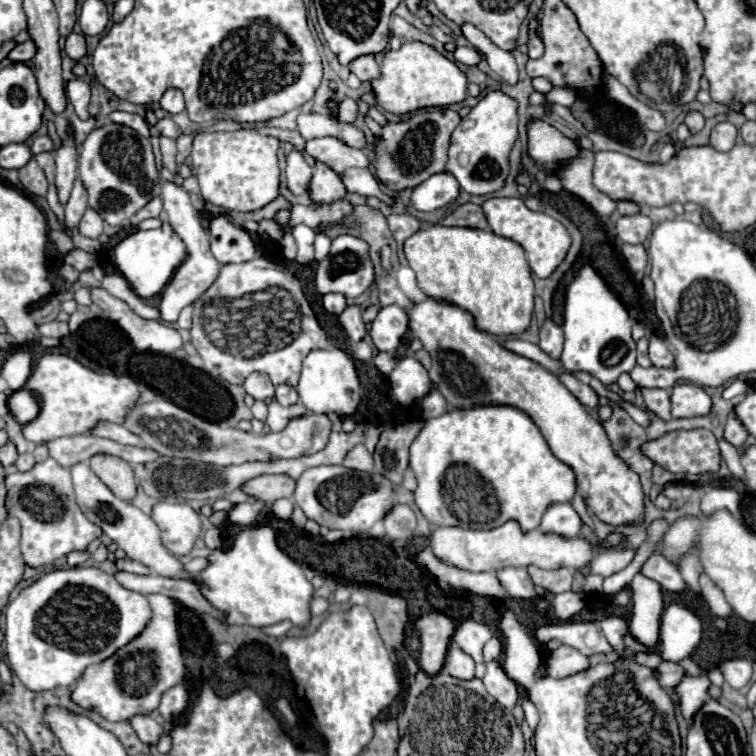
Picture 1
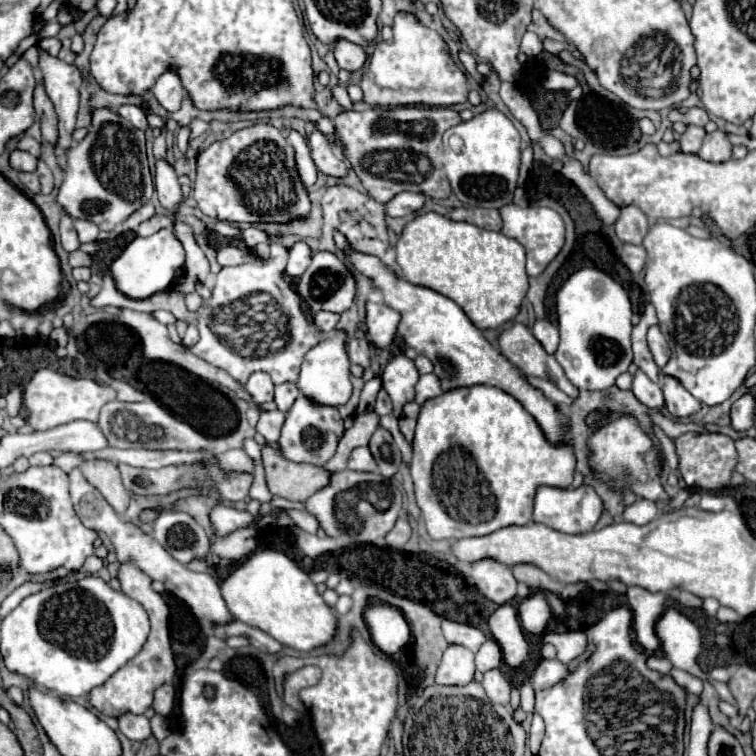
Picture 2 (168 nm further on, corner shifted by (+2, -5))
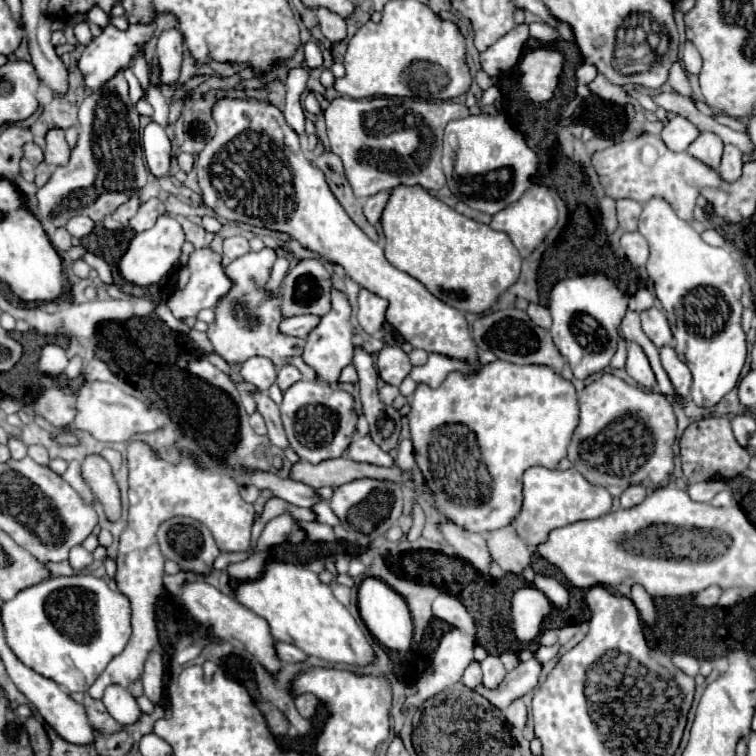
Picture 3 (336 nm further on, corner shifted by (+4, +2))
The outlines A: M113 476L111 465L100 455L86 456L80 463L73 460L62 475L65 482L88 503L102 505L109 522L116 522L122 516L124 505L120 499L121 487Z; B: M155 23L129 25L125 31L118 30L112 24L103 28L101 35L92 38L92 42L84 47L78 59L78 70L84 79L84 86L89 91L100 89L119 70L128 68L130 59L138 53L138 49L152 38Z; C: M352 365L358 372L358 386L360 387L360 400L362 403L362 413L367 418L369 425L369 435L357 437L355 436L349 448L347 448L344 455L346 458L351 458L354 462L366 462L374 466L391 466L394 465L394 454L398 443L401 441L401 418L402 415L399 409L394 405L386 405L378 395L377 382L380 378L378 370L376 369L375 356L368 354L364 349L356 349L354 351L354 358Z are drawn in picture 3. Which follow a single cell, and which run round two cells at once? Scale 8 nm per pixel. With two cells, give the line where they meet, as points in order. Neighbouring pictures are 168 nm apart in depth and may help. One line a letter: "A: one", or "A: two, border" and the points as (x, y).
A: two, border (80, 463), (81, 477), (92, 492), (95, 501)
B: one
C: two, border (370, 434), (385, 451), (392, 452)

